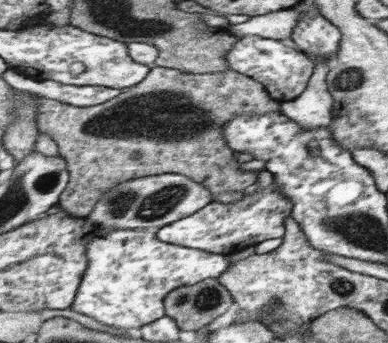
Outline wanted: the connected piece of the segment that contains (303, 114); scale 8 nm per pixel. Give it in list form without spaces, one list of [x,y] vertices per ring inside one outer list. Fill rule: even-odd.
[[[316,58],[318,64],[305,93],[295,100],[281,102],[281,113],[293,118],[305,130],[329,127],[333,120],[334,100],[328,91],[328,58]]]

